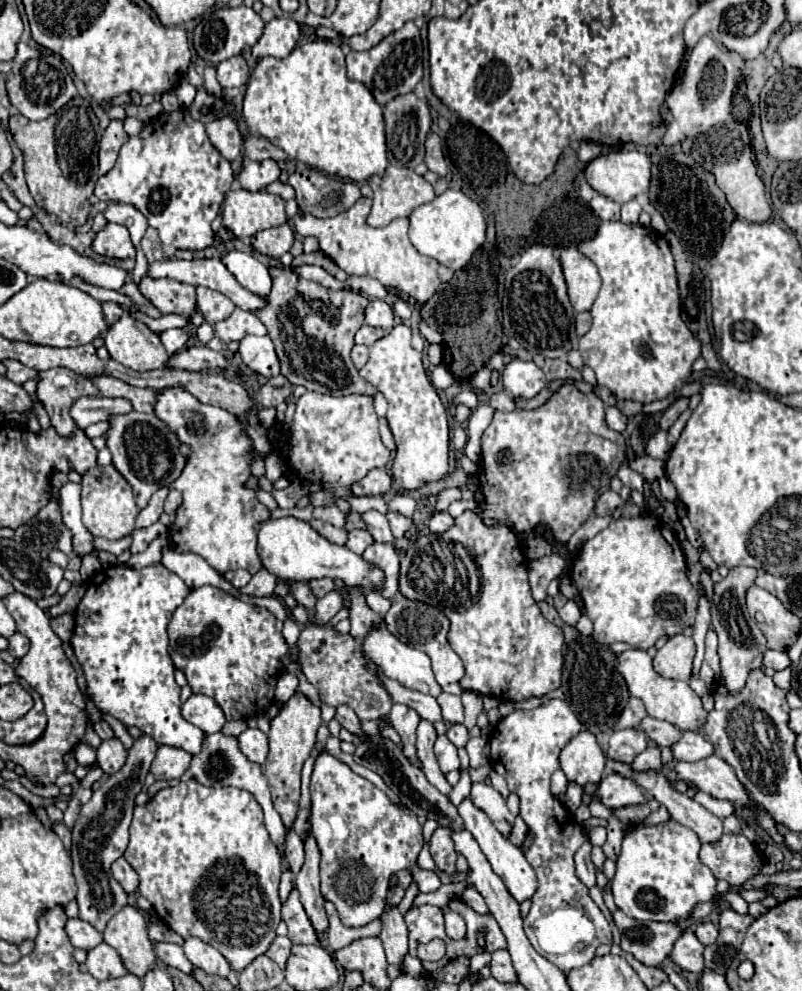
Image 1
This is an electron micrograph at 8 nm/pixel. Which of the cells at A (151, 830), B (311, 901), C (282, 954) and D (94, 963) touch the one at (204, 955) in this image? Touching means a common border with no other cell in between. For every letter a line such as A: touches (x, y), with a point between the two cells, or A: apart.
A: touches (212, 946)
B: apart
C: apart
D: apart

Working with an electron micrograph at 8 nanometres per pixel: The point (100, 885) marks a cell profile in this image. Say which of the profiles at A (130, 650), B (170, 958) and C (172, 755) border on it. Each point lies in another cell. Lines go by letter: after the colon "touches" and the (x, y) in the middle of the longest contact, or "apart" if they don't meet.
A: touches (152, 738)
B: apart
C: touches (153, 759)

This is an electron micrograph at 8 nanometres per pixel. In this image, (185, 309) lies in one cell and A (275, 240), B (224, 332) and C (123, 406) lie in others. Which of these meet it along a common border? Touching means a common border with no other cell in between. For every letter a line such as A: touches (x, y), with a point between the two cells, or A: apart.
A: apart
B: apart
C: apart

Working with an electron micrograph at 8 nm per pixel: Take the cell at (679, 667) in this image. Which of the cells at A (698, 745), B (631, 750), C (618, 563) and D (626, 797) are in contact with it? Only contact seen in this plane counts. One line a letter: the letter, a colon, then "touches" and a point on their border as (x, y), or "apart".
A: apart
B: apart
C: touches (672, 636)
D: apart

